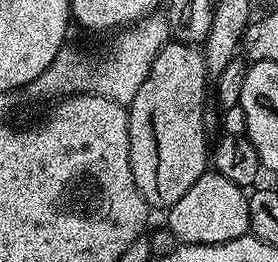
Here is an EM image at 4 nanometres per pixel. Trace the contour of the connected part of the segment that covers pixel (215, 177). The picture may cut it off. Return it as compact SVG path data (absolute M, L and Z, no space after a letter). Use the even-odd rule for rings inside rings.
M213 170L205 171L167 211L166 226L183 245L216 245L245 237L249 224L248 194Z

